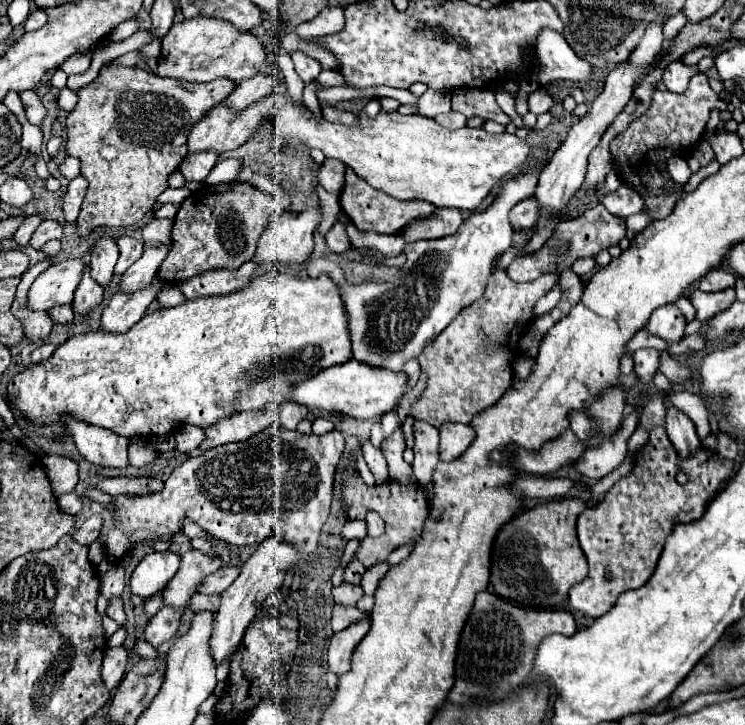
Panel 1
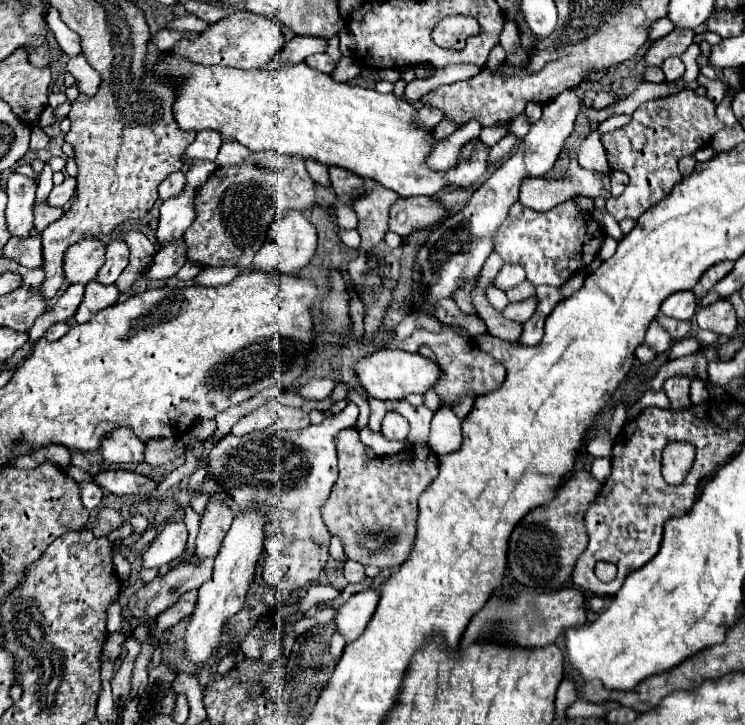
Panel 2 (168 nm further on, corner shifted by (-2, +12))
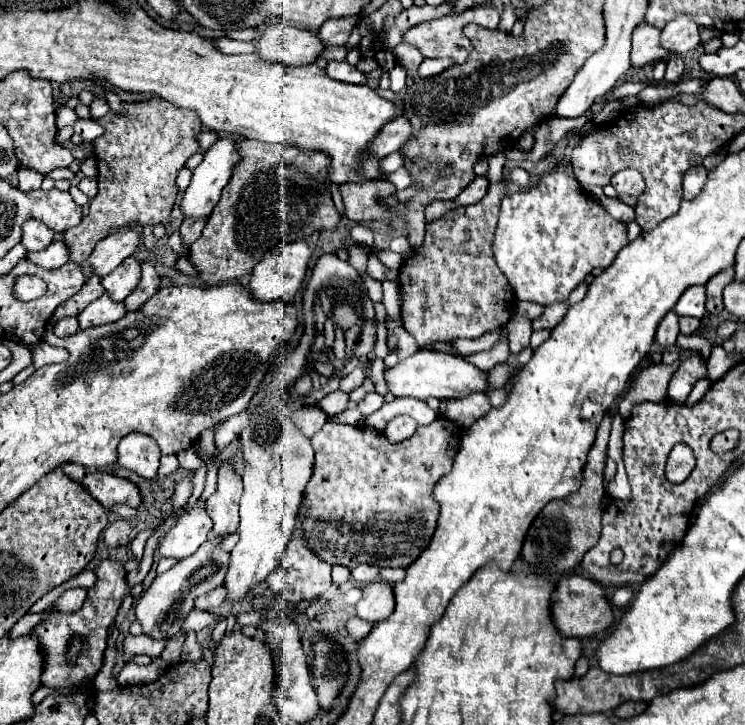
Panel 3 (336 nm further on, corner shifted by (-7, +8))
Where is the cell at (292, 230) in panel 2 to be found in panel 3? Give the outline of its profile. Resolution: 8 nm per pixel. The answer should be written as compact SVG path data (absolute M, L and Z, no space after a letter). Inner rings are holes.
M293 242L270 250L253 268L251 282L249 282L251 296L261 302L291 302L291 298L295 296L295 292L299 290L307 274L309 258L311 258L311 248L307 246L307 242Z

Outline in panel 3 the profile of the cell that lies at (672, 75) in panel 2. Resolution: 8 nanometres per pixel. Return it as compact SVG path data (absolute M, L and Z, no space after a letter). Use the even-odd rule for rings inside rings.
M669 56L667 70L665 70L665 80L667 82L677 82L681 76L683 76L683 60L679 56Z

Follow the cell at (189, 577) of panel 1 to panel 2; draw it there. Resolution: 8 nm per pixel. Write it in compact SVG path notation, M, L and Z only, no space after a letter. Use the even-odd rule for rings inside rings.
M210 498L204 516L200 520L200 532L196 538L196 558L204 560L204 558L216 558L220 548L222 548L222 540L232 524L234 516L232 510L216 498Z

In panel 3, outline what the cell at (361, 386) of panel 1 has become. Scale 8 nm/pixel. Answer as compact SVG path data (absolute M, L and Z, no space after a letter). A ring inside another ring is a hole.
M419 350L413 356L401 360L395 368L385 370L385 380L387 380L387 388L395 396L413 396L421 400L427 400L429 396L435 396L439 400L443 398L451 400L487 390L487 372L479 370L461 356L437 352L437 350Z

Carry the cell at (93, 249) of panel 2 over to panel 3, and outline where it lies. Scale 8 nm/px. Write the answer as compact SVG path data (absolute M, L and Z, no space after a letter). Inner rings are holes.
M135 226L119 228L117 232L109 234L105 240L101 240L97 244L93 254L89 256L93 272L97 272L97 276L105 276L105 274L113 272L113 268L117 268L117 264L121 264L125 258L129 258L135 252L139 238L141 236Z

